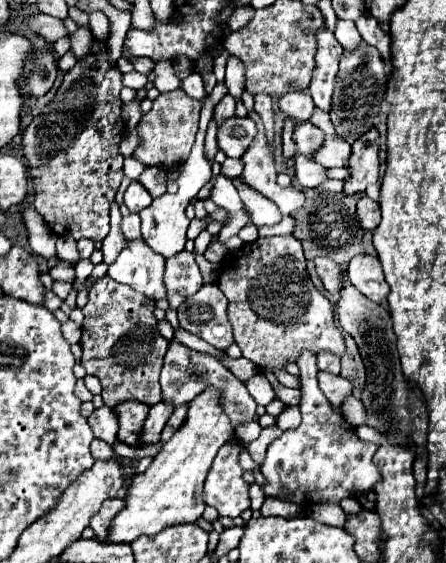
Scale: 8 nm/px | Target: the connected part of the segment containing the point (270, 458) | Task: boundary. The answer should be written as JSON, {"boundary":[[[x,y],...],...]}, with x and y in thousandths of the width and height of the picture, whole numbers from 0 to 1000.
{"boundary":[[[675,627],[675,638],[666,638],[670,648],[670,673],[675,673],[675,737],[679,748],[661,762],[635,766],[630,776],[621,776],[594,808],[594,819],[585,822],[585,840],[594,847],[594,861],[585,861],[594,883],[621,883],[630,890],[648,890],[661,897],[711,897],[711,893],[747,893],[760,897],[769,886],[791,886],[800,876],[832,872],[845,854],[854,854],[854,840],[836,826],[836,808],[845,801],[841,787],[814,783],[800,776],[796,758],[783,755],[765,734],[751,734],[738,712],[729,712],[729,702],[720,698],[711,684],[711,648],[702,627]]]}

